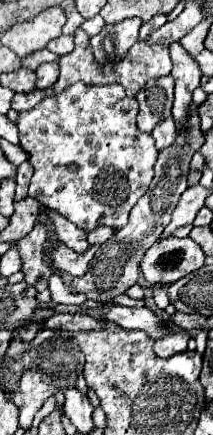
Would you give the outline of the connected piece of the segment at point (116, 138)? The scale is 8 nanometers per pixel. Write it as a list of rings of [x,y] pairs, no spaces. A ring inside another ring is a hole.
[[[77,81],[65,91],[45,97],[33,109],[19,113],[19,145],[29,153],[29,163],[35,169],[29,197],[61,213],[85,233],[101,225],[113,229],[127,225],[131,207],[143,197],[153,179],[153,163],[157,159],[157,147],[151,133],[143,133],[137,127],[137,111],[135,97],[127,97],[121,85],[85,85]]]

